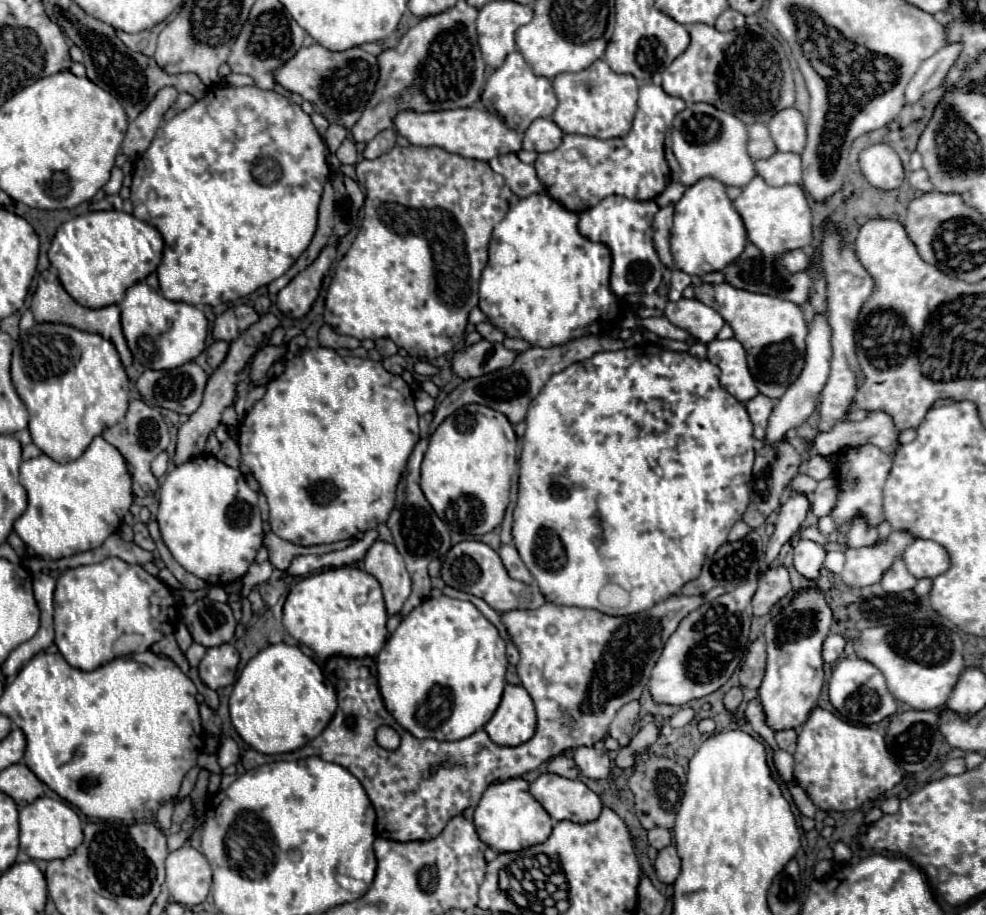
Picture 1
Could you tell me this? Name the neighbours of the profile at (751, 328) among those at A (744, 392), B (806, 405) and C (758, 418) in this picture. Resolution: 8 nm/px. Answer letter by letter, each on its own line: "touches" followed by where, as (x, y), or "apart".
A: touches (747, 363)
B: touches (802, 366)
C: touches (767, 396)

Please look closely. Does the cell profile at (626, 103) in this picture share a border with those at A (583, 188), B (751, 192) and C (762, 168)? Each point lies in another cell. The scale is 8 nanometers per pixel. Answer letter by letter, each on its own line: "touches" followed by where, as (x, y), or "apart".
A: touches (613, 137)
B: apart
C: apart

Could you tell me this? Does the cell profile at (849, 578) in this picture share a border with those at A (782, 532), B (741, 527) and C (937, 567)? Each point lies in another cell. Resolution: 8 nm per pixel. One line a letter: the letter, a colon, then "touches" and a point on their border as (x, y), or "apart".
A: apart
B: apart
C: touches (906, 546)

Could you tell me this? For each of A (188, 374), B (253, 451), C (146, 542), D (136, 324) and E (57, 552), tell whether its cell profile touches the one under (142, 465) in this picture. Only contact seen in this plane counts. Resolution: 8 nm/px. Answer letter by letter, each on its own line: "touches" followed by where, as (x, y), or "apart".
A: touches (148, 403)
B: apart
C: apart
D: apart
E: touches (124, 459)

